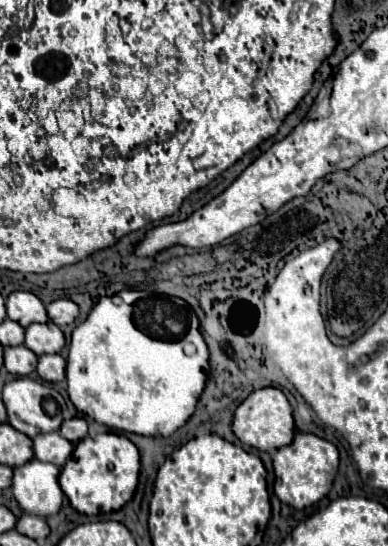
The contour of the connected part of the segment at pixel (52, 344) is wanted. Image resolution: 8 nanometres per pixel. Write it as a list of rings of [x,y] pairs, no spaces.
[[[52,321],[48,323],[34,323],[26,327],[26,341],[24,345],[34,351],[36,355],[44,355],[44,353],[60,353],[60,349],[64,347],[64,333],[58,325],[54,325]]]

